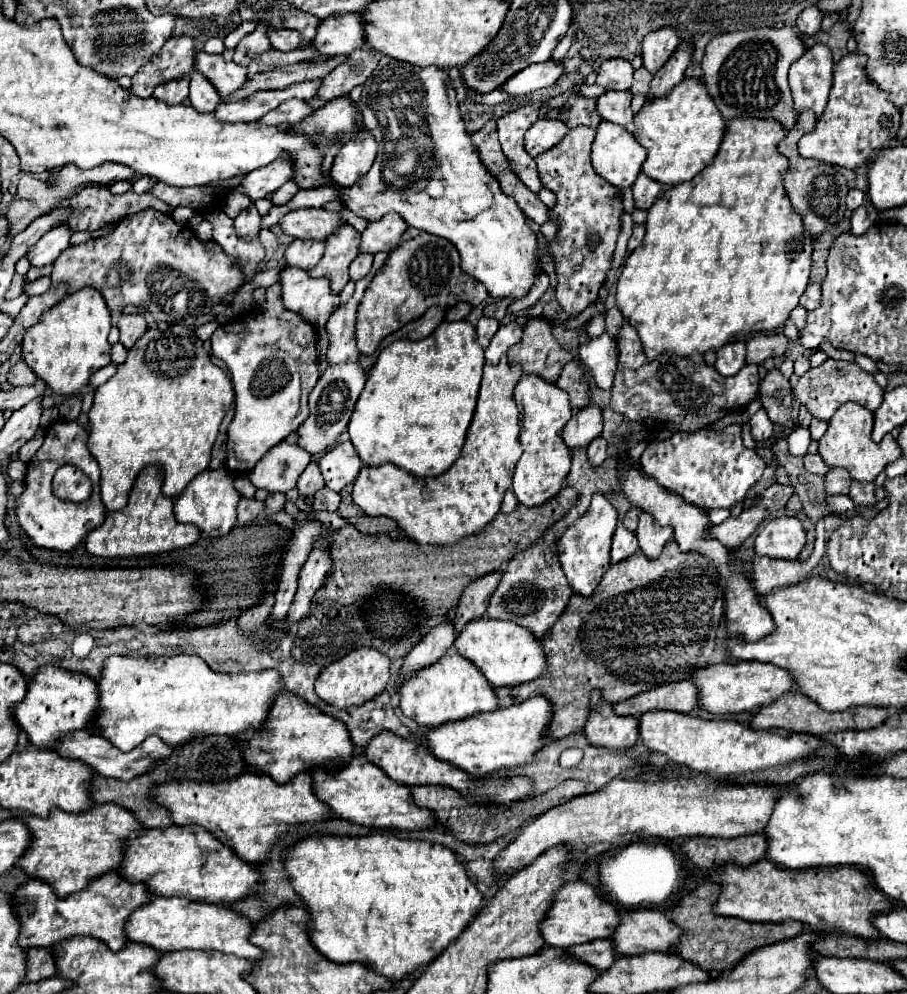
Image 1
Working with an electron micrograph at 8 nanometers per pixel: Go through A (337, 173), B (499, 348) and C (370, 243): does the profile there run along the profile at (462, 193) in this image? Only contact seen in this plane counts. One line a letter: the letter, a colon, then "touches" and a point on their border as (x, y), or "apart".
A: touches (372, 163)
B: apart
C: touches (394, 212)

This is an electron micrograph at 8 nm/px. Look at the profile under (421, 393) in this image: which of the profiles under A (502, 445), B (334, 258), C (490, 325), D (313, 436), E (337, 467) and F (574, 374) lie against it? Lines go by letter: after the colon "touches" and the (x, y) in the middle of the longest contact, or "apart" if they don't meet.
A: touches (458, 453)
B: apart
C: touches (477, 339)
D: touches (357, 400)
E: touches (356, 449)
F: apart

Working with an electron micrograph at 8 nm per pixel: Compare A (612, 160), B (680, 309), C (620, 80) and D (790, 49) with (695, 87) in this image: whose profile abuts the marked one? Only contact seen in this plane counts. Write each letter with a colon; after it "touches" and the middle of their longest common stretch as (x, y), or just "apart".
A: touches (642, 146)
B: touches (710, 163)
C: apart
D: touches (713, 100)

